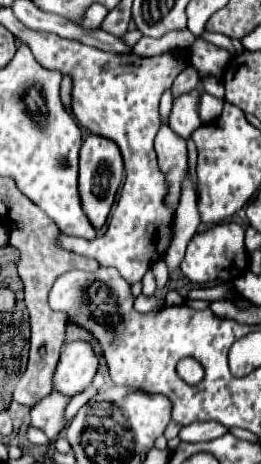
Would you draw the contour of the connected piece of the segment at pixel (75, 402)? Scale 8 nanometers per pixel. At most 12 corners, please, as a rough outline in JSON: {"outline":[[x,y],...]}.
{"outline":[[93,388],[70,399],[64,411],[64,423],[68,425],[76,411],[84,406],[96,394]]}

